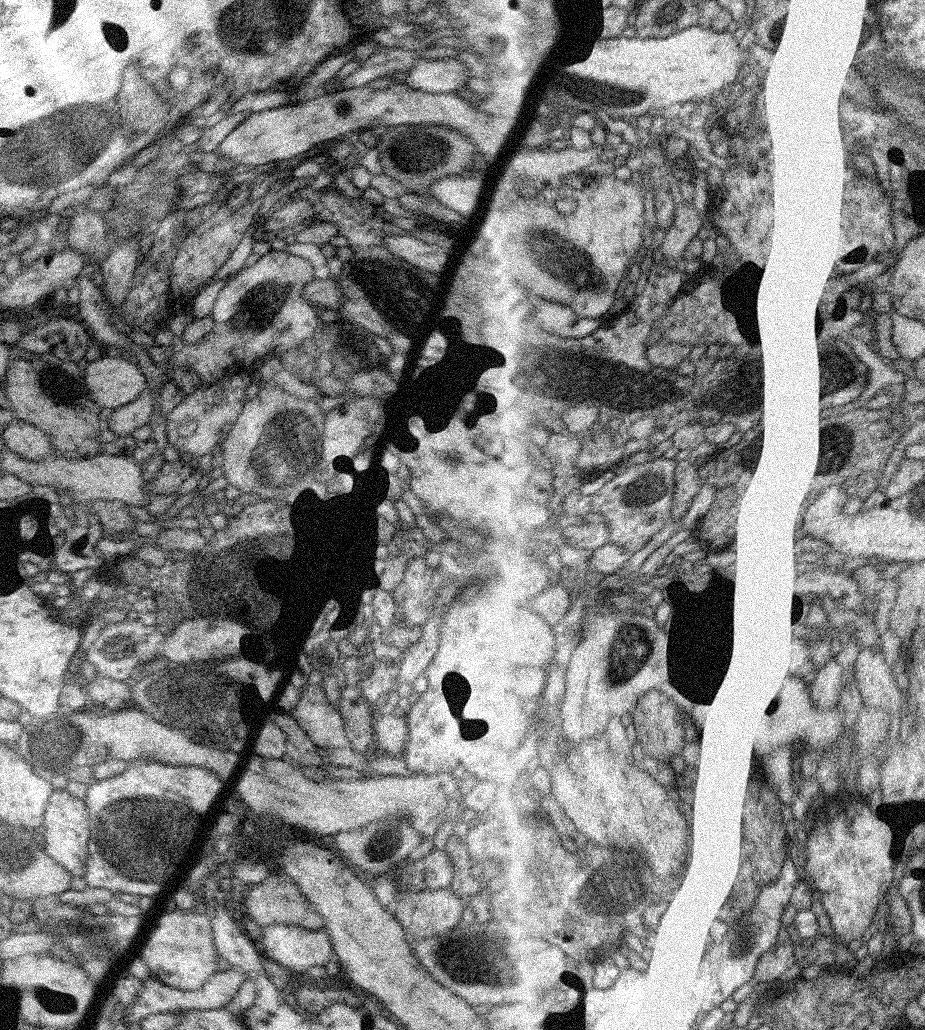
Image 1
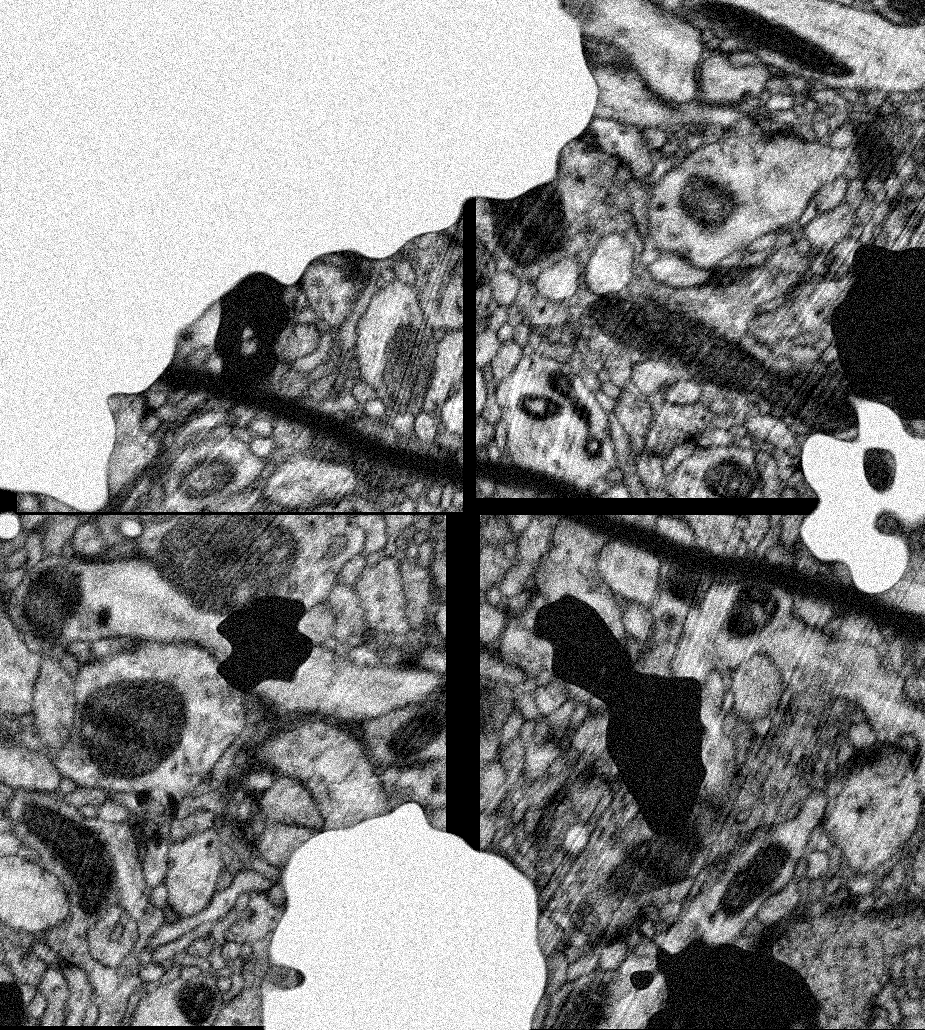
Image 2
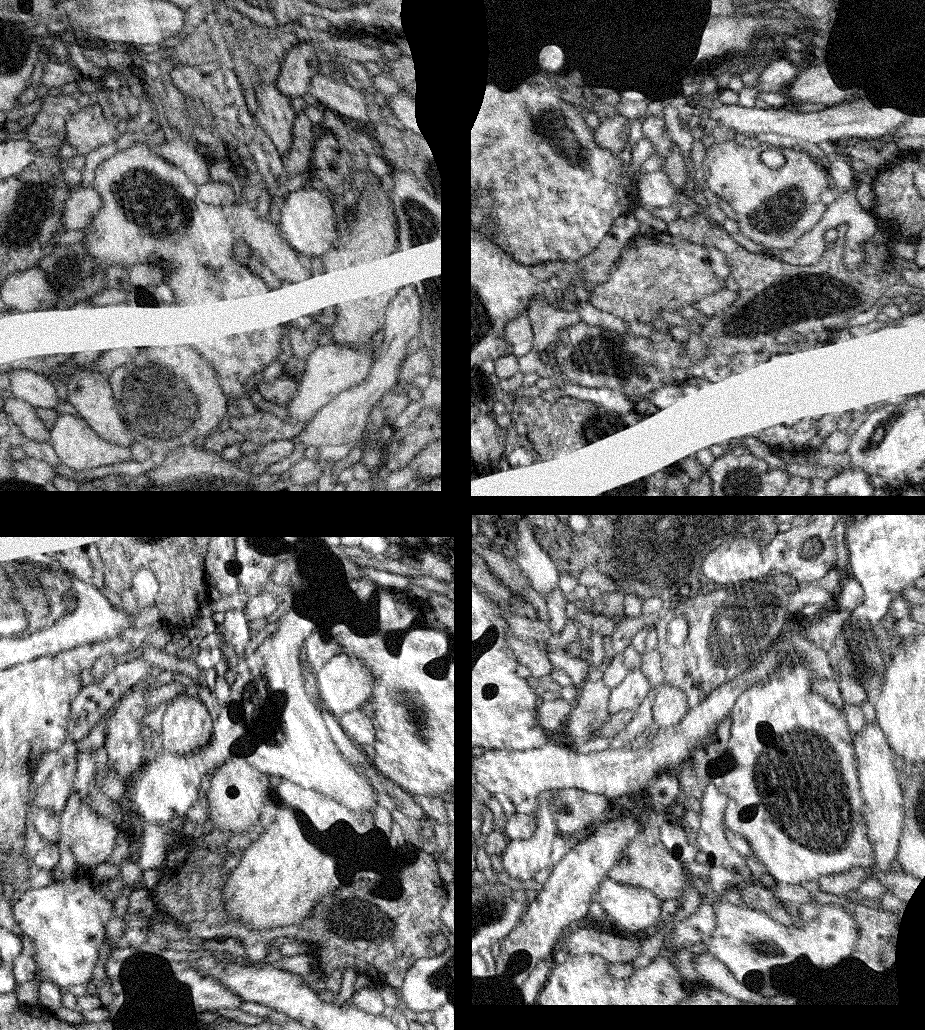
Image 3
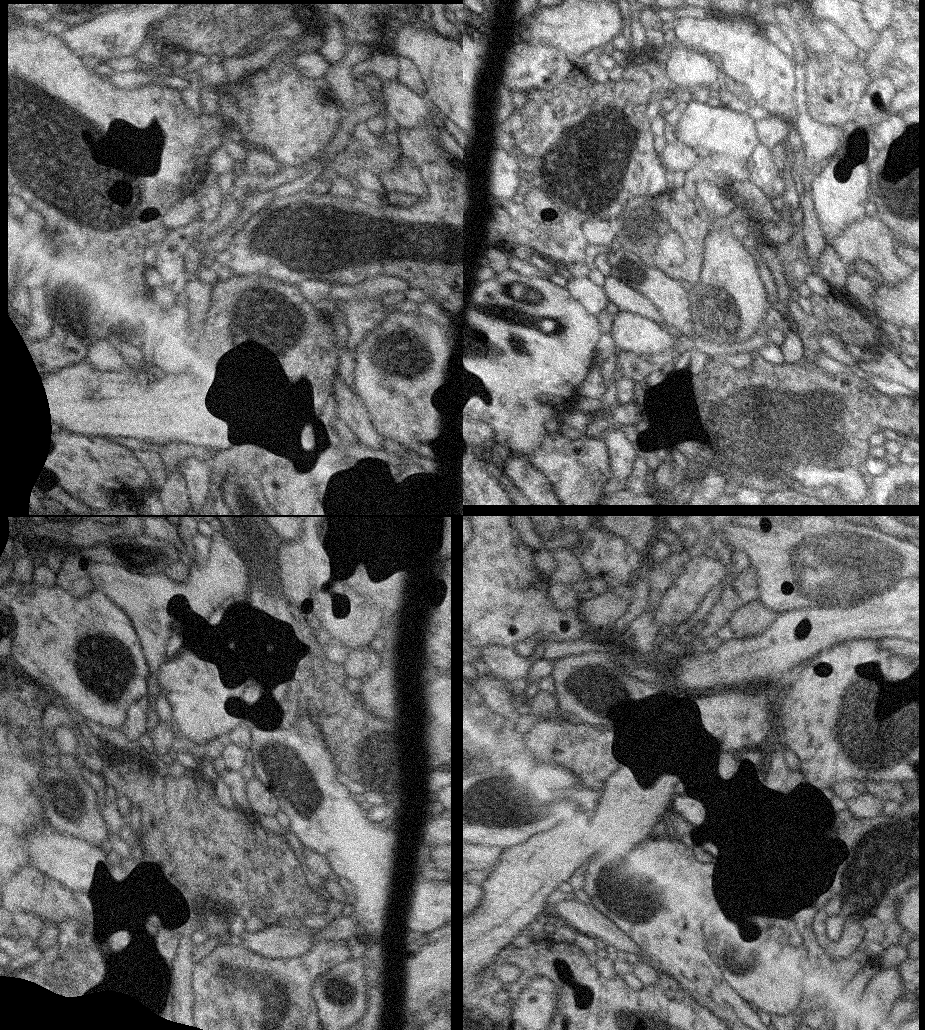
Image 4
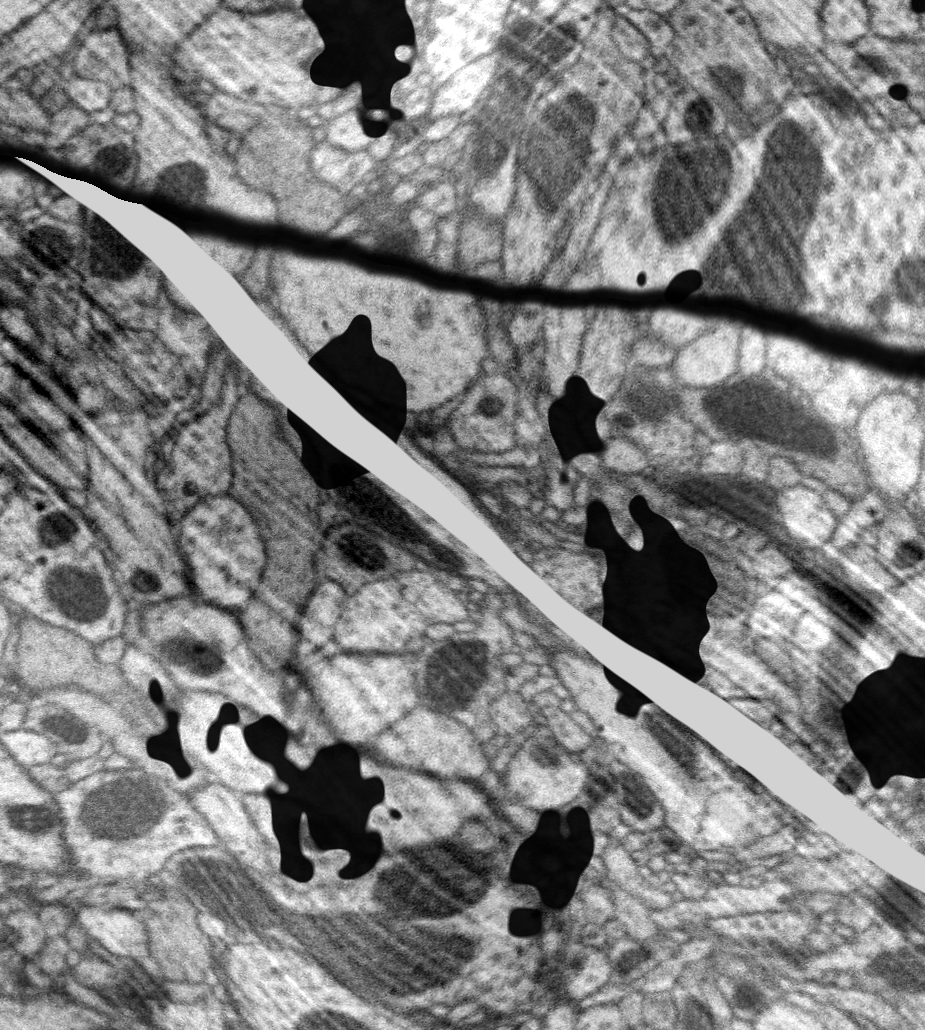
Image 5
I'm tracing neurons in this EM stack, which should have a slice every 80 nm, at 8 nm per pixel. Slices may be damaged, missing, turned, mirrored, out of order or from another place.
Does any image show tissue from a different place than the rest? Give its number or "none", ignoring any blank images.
5

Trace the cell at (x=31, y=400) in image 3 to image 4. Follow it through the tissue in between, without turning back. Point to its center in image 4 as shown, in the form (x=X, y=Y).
(x=626, y=299)

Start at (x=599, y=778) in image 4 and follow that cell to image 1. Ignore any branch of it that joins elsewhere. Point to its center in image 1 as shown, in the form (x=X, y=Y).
(x=436, y=872)

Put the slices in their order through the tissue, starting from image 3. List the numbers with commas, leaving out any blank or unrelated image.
3, 1, 2, 4

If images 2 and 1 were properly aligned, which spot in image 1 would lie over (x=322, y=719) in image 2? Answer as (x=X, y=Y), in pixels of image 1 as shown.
(x=297, y=827)

